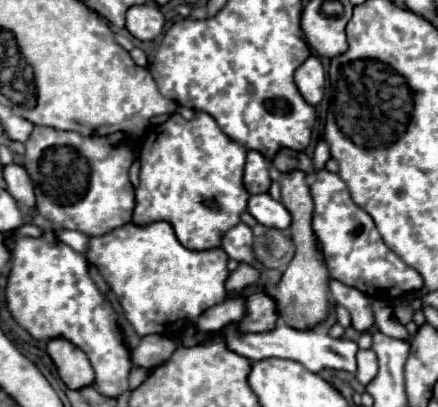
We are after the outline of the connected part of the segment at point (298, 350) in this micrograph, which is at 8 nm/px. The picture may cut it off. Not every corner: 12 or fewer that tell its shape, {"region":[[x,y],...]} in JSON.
{"region":[[278,323],[268,333],[224,327],[232,351],[292,359],[308,371],[356,373],[358,345]]}

